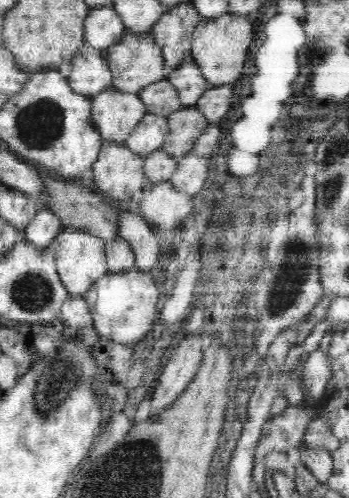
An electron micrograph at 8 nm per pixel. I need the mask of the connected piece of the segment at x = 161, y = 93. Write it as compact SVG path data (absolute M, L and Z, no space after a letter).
M165 78L156 83L148 84L138 92L139 98L145 103L147 113L164 116L181 109L177 89Z

